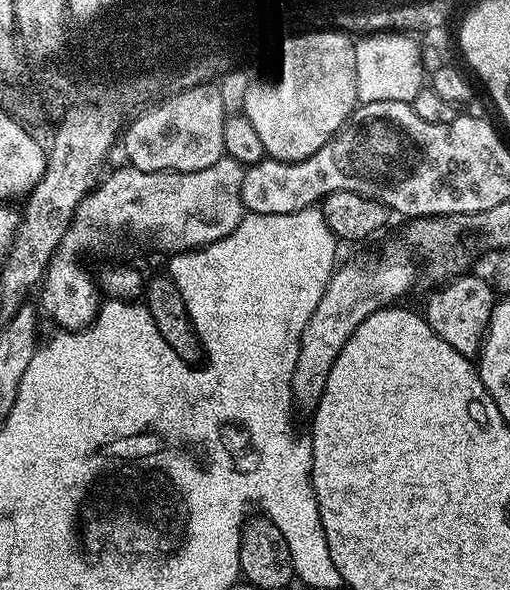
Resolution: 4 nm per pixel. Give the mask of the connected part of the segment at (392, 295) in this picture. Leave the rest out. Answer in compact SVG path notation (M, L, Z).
M389 239L382 245L378 251L369 251L366 255L357 255L354 259L349 259L340 264L334 270L331 281L319 297L319 305L315 305L315 313L307 321L307 325L301 334L301 344L299 345L299 357L295 361L295 371L293 373L293 397L294 400L305 410L305 413L312 412L321 399L323 389L327 385L327 373L331 373L331 365L335 357L339 357L339 349L355 333L355 329L365 320L368 315L380 311L383 307L396 304L400 295L405 295L409 291L409 286L413 283L413 274L416 273L417 267L413 264L413 255L401 243Z

